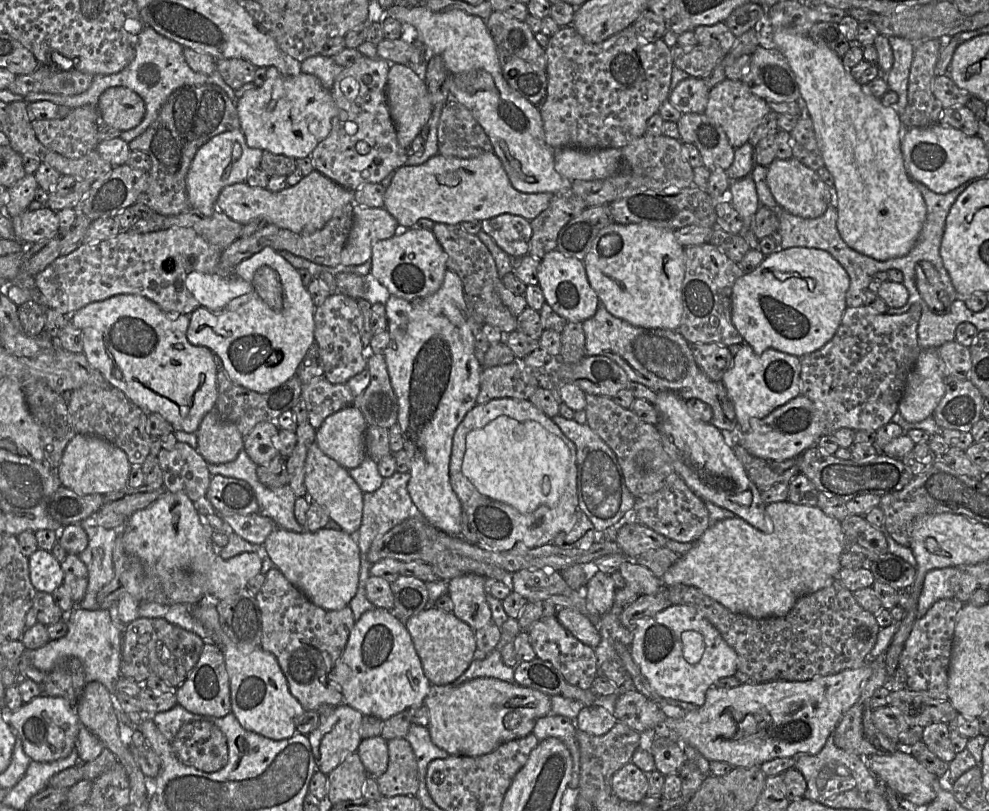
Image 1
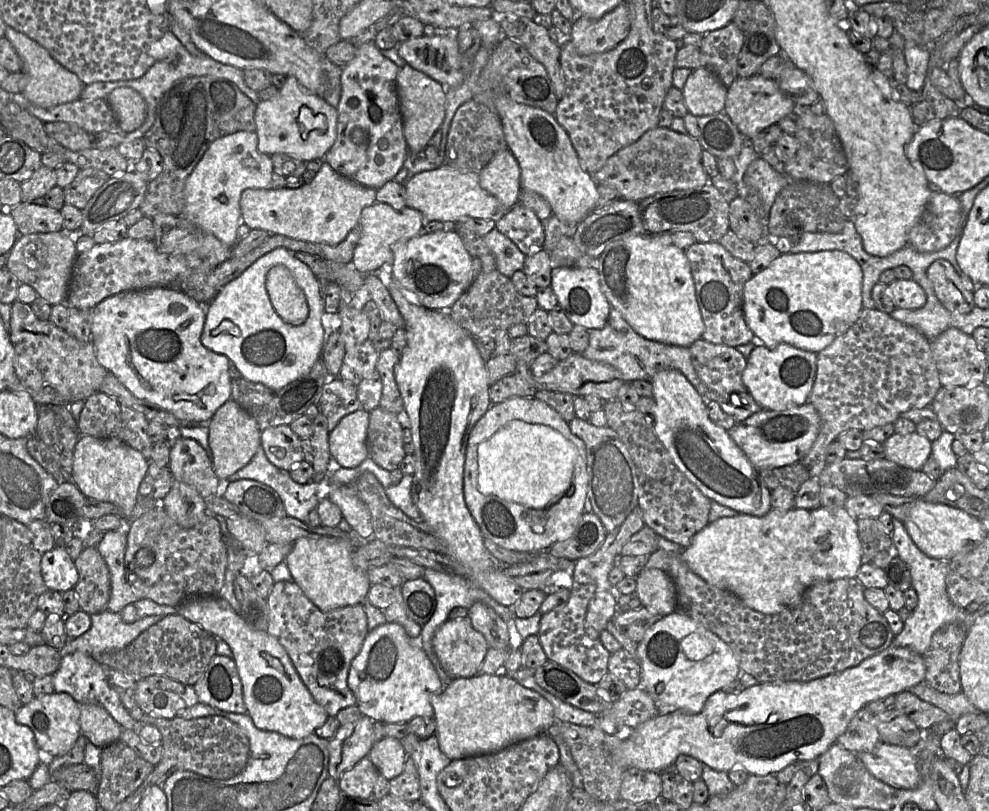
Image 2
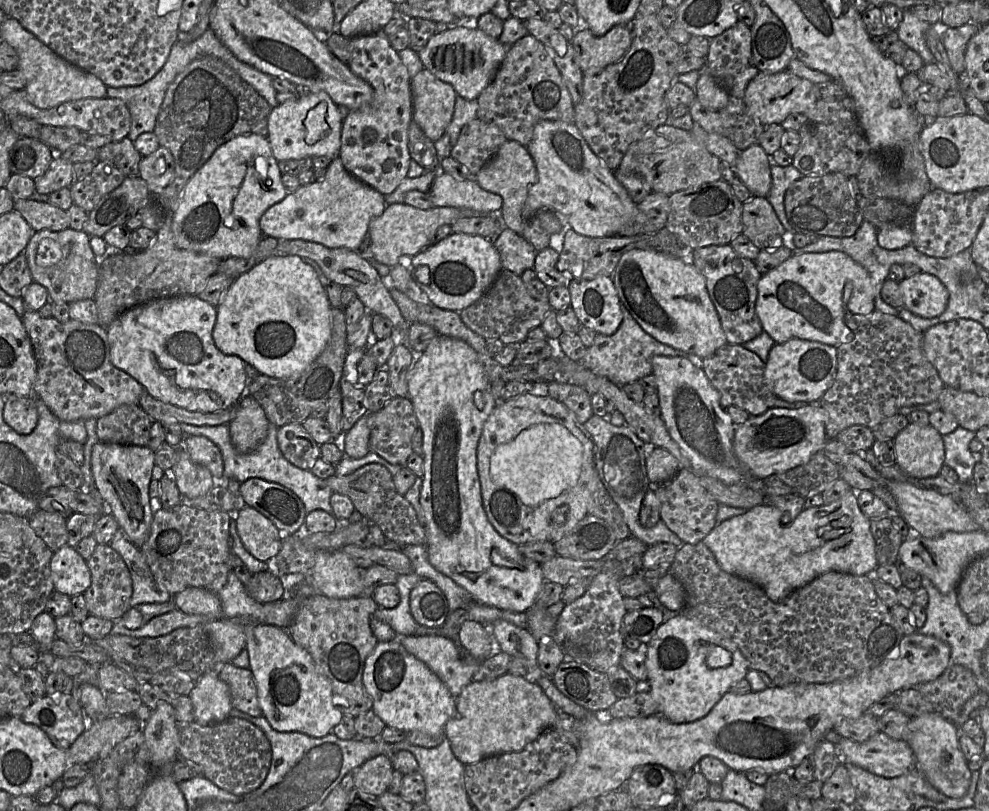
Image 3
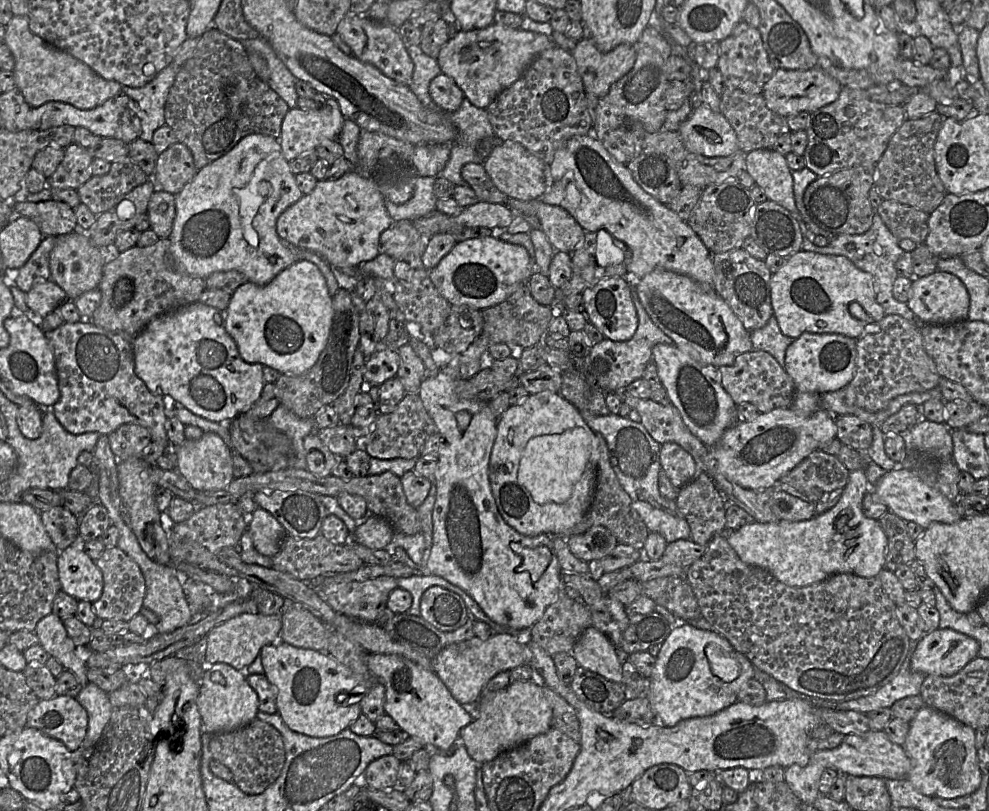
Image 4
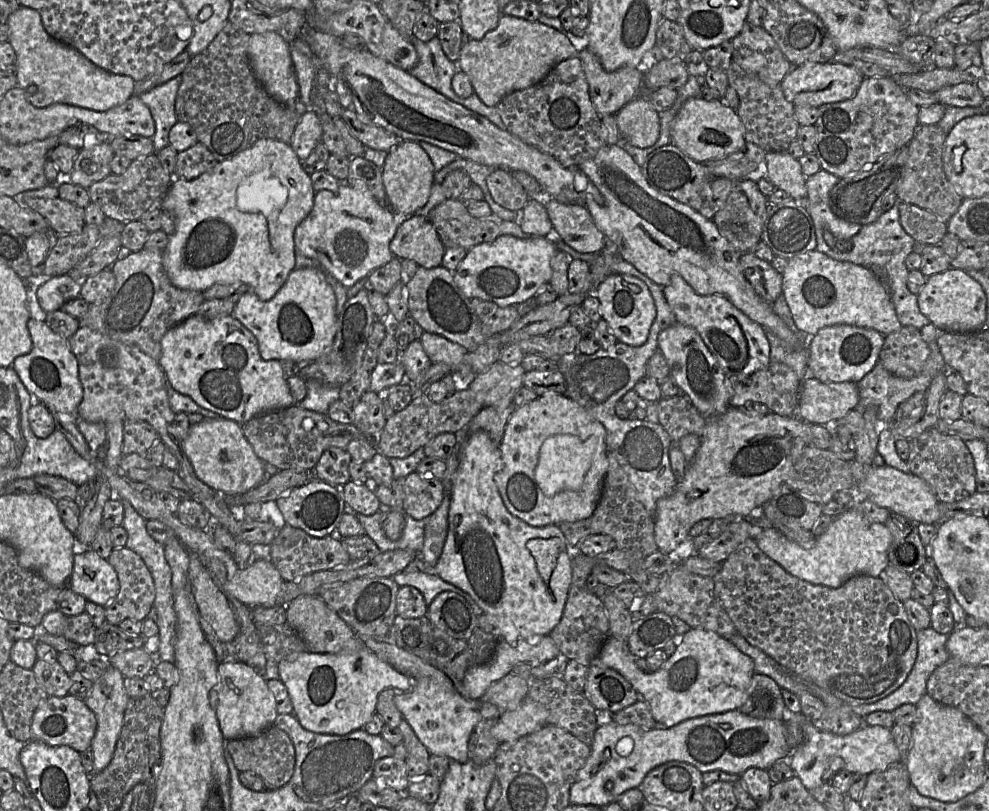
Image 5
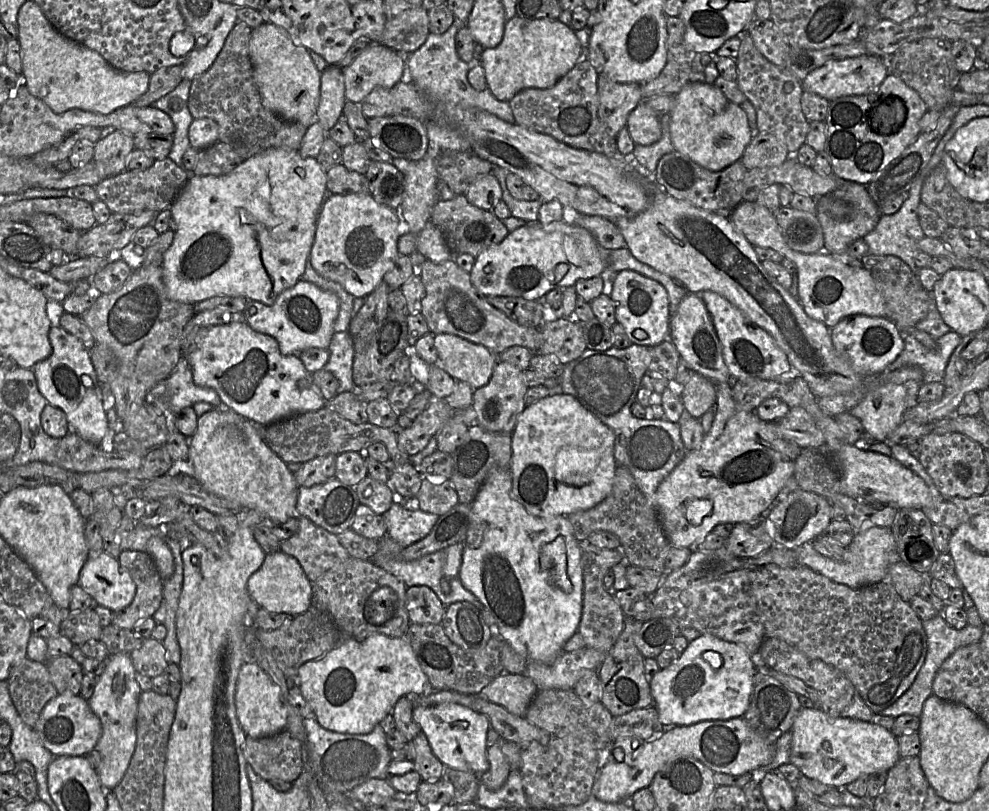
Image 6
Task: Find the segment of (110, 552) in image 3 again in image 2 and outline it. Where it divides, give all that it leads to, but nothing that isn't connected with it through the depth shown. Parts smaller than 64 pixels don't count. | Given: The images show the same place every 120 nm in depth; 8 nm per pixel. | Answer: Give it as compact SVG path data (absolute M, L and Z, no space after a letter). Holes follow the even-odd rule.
M86 547L75 560L79 580L74 587L80 609L89 615L107 610L111 595L109 568L96 547Z

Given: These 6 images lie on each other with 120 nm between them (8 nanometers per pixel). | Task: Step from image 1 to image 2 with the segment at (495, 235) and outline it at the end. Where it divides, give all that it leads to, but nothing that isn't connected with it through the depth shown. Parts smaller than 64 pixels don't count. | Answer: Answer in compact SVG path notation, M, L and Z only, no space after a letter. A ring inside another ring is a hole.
M521 204L503 214L496 221L495 229L509 238L526 257L543 250L545 233L542 220Z

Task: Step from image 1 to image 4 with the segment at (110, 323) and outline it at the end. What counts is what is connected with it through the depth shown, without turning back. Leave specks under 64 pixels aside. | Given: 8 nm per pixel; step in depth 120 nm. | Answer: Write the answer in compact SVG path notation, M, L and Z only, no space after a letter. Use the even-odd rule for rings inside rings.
M200 301L152 319L132 340L135 373L148 389L169 395L195 415L214 422L232 420L261 396L263 365L244 361L225 329L225 311Z

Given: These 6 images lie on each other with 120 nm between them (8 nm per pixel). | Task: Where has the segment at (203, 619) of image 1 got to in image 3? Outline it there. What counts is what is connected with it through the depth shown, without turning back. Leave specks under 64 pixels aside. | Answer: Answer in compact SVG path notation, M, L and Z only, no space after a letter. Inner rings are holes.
M192 587L180 591L172 598L176 608L186 614L196 614L209 620L223 618L221 602L218 596L204 588ZM248 625L245 650L263 717L274 730L300 732L314 738L332 733L344 713L333 704L331 683L317 668L311 655L298 646L288 632L274 625Z

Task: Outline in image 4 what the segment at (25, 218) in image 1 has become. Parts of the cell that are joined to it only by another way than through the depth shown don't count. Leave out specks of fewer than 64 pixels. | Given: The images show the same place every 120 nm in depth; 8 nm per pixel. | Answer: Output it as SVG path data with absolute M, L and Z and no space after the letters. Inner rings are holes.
M48 200L15 203L15 212L31 219L40 228L44 236L60 236L79 230L75 209L65 202Z

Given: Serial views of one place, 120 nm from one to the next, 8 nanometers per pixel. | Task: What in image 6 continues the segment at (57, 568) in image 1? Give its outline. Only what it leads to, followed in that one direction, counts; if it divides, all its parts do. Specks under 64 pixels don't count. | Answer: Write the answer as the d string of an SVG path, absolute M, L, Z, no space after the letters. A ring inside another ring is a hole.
M89 550L89 558L81 569L77 584L94 599L95 604L113 612L128 607L136 593L136 585L129 572L120 565L117 558L104 552L91 553Z

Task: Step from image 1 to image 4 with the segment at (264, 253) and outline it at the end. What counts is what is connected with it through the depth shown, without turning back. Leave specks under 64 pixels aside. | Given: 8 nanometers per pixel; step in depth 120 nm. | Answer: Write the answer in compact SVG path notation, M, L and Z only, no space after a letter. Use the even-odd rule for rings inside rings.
M308 260L295 261L264 286L247 281L232 294L225 310L225 329L235 341L241 358L259 363L282 375L301 375L317 362L328 342L334 317L333 297L319 268Z

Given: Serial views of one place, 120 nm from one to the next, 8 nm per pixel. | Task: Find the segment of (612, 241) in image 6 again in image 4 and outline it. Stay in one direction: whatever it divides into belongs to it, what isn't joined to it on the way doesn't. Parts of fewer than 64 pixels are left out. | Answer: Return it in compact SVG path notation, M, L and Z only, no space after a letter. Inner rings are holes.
M511 198L506 206L511 211L536 216L540 221L540 230L556 251L571 254L586 234L577 221L562 207L545 204L539 199L520 201Z

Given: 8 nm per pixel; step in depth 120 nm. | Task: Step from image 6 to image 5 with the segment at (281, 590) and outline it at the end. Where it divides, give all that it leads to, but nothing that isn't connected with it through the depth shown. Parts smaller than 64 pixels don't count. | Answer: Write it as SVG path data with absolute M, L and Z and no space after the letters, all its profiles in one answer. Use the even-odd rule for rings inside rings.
M257 560L245 569L238 569L226 584L226 590L250 608L272 608L277 605L277 597L285 581L271 560Z

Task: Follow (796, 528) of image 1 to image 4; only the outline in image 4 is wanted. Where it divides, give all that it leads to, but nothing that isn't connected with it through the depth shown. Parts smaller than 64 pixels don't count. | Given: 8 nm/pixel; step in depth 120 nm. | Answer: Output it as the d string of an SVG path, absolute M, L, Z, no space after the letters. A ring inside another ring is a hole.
M851 471L839 501L824 513L797 522L754 521L727 532L727 541L743 562L767 570L791 587L806 587L838 573L877 576L885 568L887 537L879 522L862 512L862 500L869 490L866 471Z

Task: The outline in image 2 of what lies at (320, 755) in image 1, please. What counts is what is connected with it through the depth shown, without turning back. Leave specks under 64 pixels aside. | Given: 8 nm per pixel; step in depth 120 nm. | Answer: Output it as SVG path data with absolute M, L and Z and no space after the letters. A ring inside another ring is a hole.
M363 716L353 724L341 725L336 735L329 739L329 777L338 782L341 775L362 758L368 756L373 744L373 722Z

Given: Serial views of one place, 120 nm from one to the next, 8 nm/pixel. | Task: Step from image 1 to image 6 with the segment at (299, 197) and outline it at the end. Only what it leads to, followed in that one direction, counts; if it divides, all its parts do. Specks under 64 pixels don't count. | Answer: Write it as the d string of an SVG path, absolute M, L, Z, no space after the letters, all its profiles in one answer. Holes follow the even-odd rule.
M370 193L329 194L318 215L309 263L319 274L339 283L354 297L365 298L383 282L384 275L400 256L397 248L399 237L400 219L396 211L380 203Z

